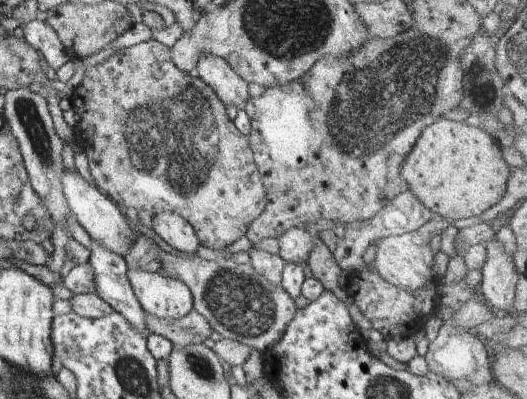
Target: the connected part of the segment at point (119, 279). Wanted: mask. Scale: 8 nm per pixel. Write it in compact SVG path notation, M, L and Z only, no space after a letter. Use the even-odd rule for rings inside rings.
M93 241L89 264L92 266L96 292L118 311L146 340L152 334L145 323L148 314L137 301L129 278L128 262Z

